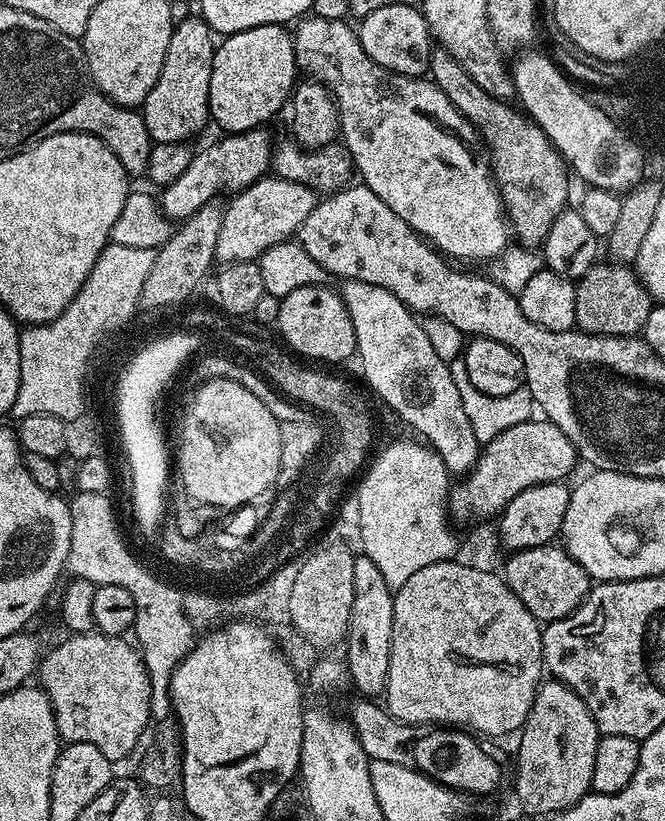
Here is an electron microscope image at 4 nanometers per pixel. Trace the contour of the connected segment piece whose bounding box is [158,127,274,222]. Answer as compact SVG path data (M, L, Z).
M263 127L251 128L249 132L233 132L221 135L221 140L213 142L209 148L195 153L186 166L186 171L178 178L178 182L170 182L163 189L158 203L165 216L173 222L183 222L204 204L213 203L223 192L235 194L243 188L249 188L252 183L269 171L274 140L264 133Z

